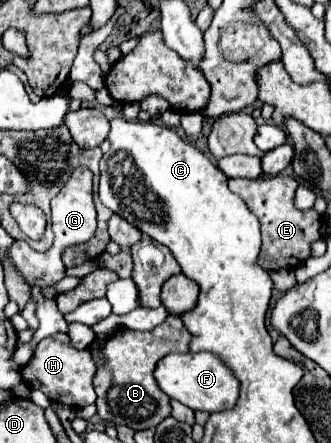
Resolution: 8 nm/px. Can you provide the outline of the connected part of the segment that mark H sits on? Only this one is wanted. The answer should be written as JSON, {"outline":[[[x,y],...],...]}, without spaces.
{"outline":[[[55,333],[45,337],[43,341],[39,341],[33,357],[29,359],[29,363],[25,367],[21,367],[21,375],[23,381],[31,387],[31,389],[41,389],[51,401],[69,405],[69,407],[85,407],[95,403],[97,395],[93,389],[93,377],[95,377],[97,365],[91,359],[89,349],[75,349],[71,345],[71,339],[67,333]]]}

